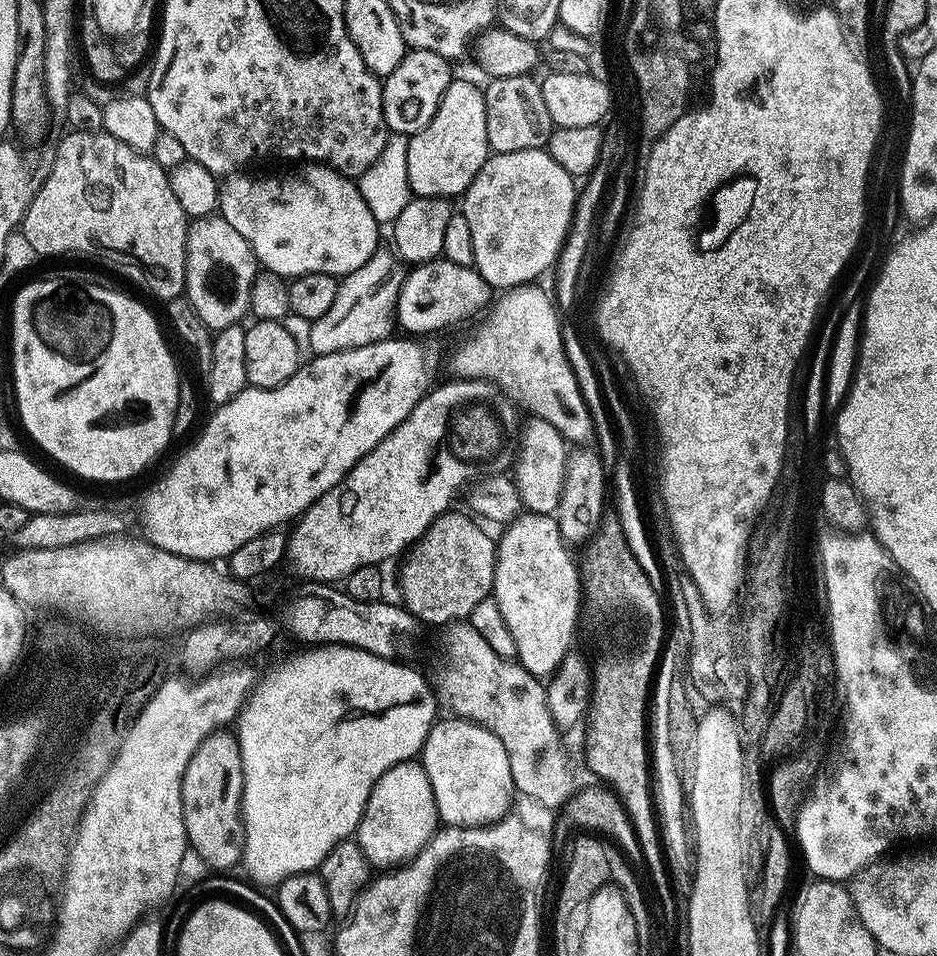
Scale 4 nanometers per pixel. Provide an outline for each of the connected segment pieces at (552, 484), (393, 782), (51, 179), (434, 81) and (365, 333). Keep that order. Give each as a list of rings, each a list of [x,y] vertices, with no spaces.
[[[528,418],[518,432],[518,451],[515,453],[514,481],[521,505],[529,512],[551,516],[559,505],[559,495],[564,481],[564,466],[569,447],[561,432],[550,422]]]
[[[403,760],[374,782],[354,836],[369,865],[392,870],[414,859],[438,831],[434,790],[420,762]]]
[[[73,132],[56,148],[52,169],[44,185],[35,189],[24,212],[22,231],[40,258],[81,252],[84,256],[101,256],[108,264],[121,268],[136,284],[153,292],[161,302],[179,297],[185,291],[186,238],[189,217],[184,215],[174,190],[170,190],[168,172],[152,160],[151,155],[118,142],[107,132]]]
[[[413,48],[405,51],[402,62],[382,80],[382,110],[389,133],[410,137],[434,118],[438,102],[442,102],[442,94],[446,94],[446,86],[450,86],[454,78],[452,68],[453,65],[443,56],[434,54],[434,50]]]
[[[377,247],[366,266],[354,270],[340,280],[334,306],[330,306],[330,310],[326,310],[322,318],[311,321],[308,344],[315,355],[325,356],[389,339],[391,332],[388,331],[391,330],[392,324],[394,328],[396,299],[399,298],[400,288],[404,285],[406,268],[403,263],[398,262],[391,247],[384,247]]]

